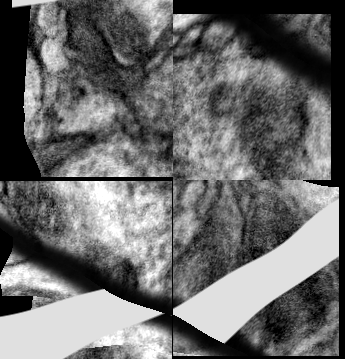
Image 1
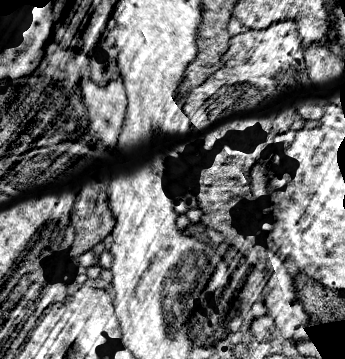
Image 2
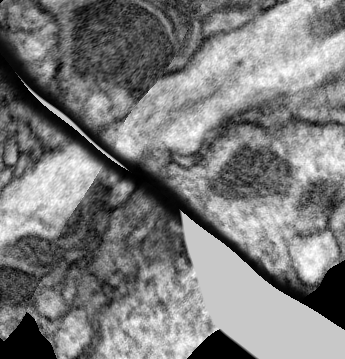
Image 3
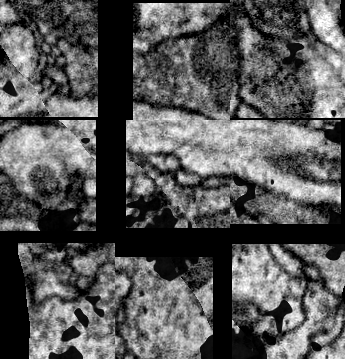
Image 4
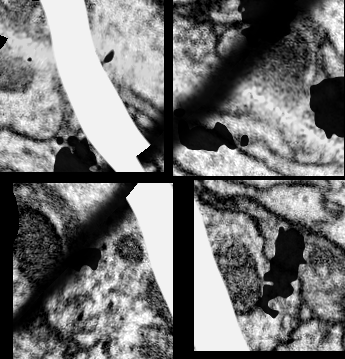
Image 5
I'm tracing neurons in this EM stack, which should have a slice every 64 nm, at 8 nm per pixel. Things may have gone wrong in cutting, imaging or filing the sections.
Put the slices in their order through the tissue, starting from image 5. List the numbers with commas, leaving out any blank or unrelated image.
5, 1, 2, 3, 4

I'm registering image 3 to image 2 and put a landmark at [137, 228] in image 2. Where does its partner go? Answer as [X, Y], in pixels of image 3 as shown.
[61, 184]

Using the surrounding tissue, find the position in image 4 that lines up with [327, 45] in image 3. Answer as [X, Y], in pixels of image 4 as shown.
[312, 188]

